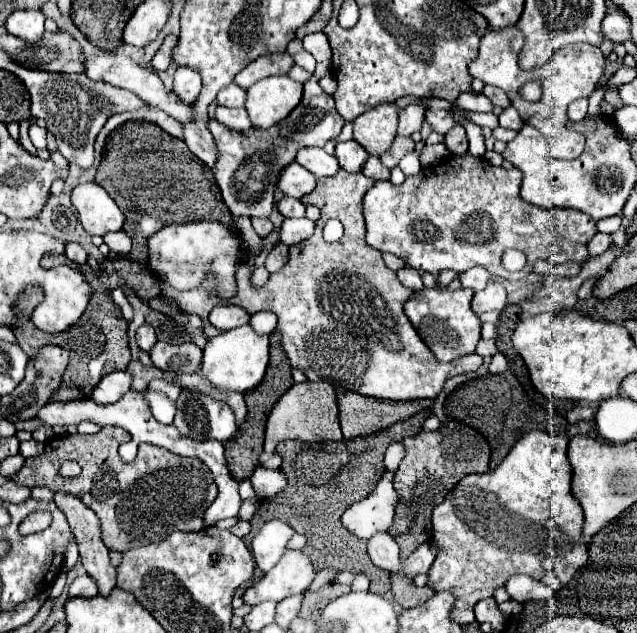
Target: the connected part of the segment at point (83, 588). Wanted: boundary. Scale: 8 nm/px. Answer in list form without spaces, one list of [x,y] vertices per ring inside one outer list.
[[[88,574],[78,576],[72,584],[70,584],[70,592],[68,596],[80,596],[80,598],[92,598],[98,594],[98,586],[94,582],[94,578],[88,578]]]

